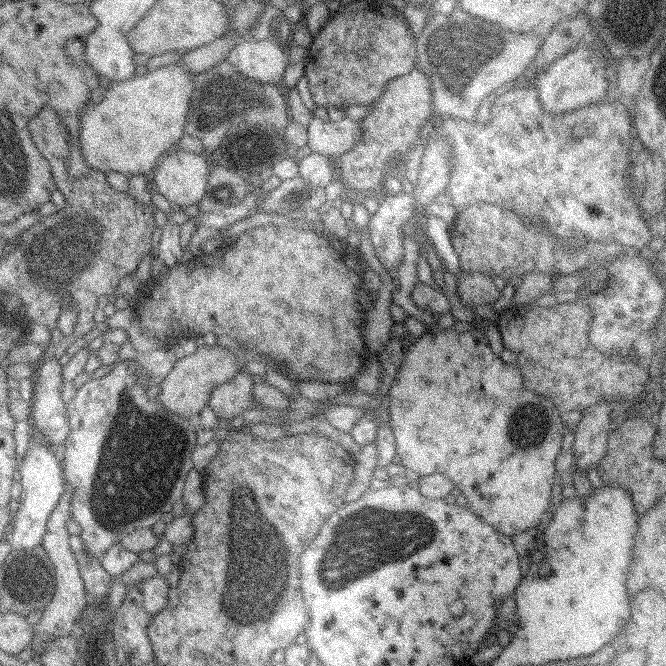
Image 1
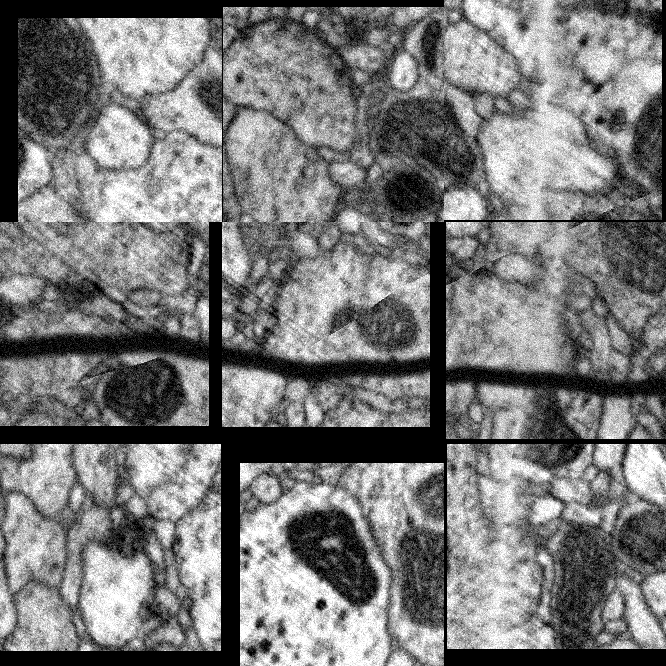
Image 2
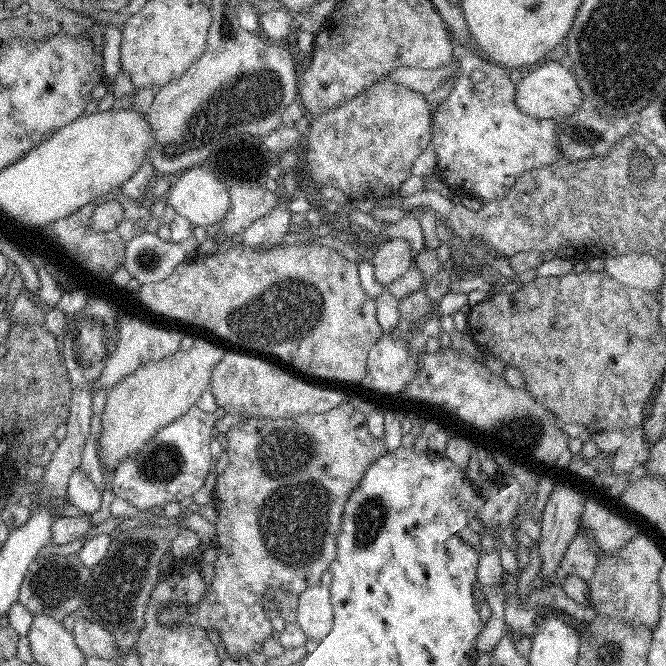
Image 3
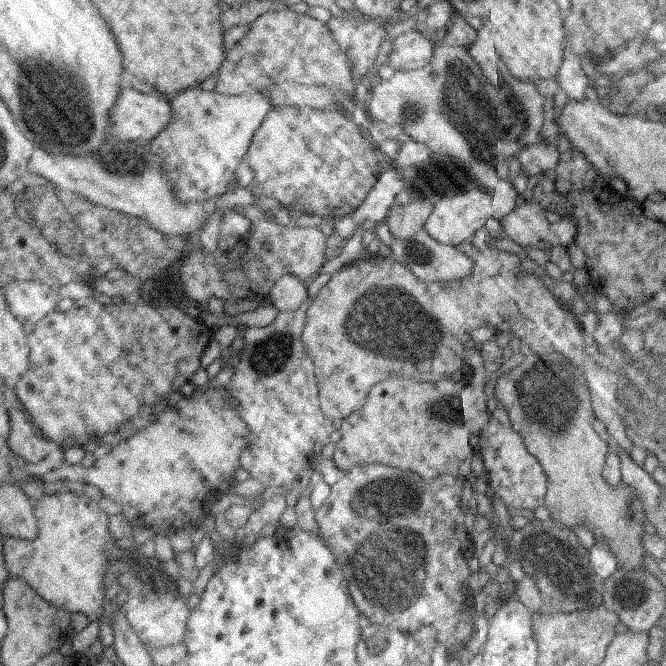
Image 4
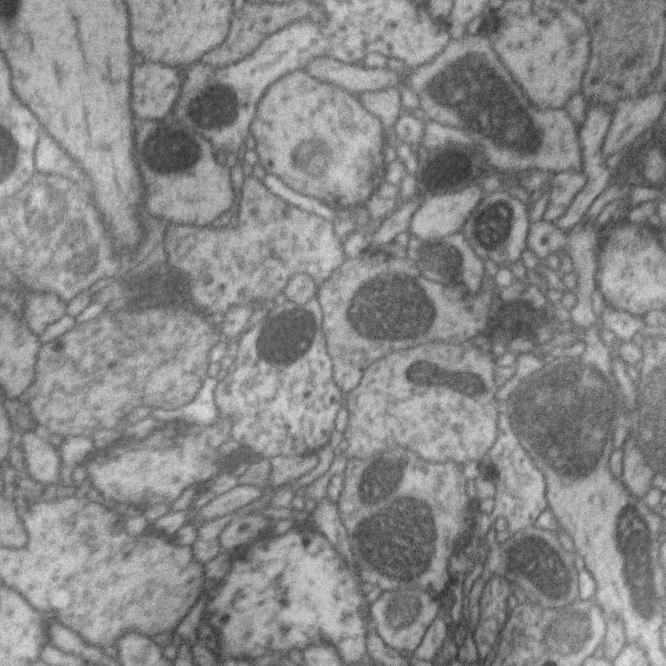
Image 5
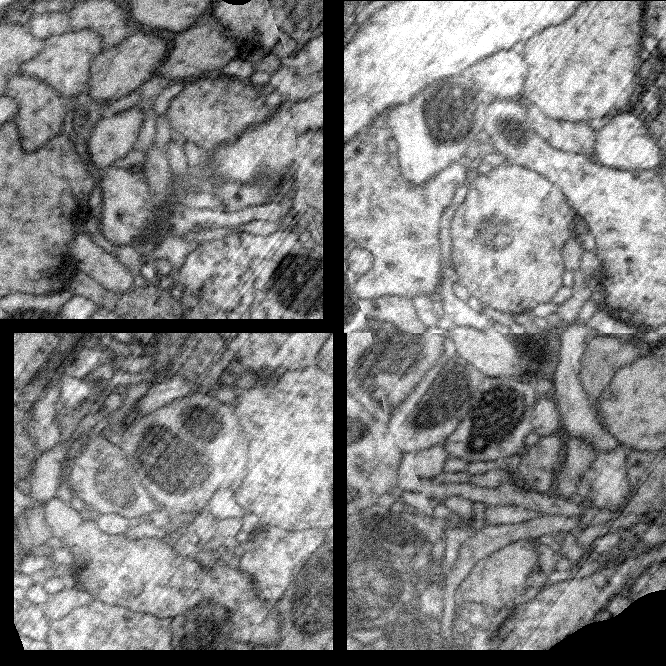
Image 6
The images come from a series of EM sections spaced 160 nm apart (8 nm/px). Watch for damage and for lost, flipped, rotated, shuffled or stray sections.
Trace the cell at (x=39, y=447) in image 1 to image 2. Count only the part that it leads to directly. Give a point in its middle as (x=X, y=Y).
(x=648, y=474)

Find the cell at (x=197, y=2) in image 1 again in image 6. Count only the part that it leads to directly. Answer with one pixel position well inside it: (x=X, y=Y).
(x=656, y=399)

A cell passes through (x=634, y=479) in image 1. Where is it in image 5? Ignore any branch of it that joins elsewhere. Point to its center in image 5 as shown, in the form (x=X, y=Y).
(x=112, y=585)

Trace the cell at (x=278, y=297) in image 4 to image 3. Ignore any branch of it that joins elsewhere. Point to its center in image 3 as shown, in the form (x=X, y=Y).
(x=395, y=257)

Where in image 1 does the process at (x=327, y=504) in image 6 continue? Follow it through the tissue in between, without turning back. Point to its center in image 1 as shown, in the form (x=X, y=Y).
(x=229, y=400)

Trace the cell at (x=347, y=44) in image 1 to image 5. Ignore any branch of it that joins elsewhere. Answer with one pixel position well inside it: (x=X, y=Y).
(x=254, y=22)

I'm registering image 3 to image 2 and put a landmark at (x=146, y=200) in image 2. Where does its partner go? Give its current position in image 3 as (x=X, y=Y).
(x=533, y=144)

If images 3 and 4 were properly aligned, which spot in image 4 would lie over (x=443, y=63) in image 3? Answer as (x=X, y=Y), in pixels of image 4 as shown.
(x=232, y=85)

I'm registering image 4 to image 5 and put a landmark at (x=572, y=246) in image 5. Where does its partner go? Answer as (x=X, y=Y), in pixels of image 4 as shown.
(x=574, y=228)

